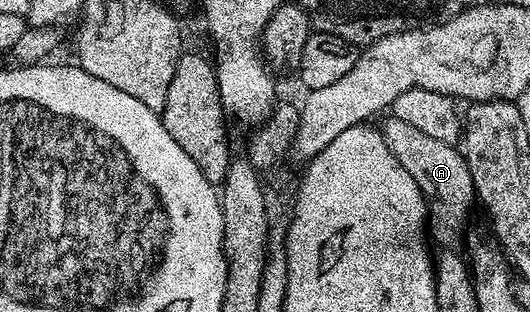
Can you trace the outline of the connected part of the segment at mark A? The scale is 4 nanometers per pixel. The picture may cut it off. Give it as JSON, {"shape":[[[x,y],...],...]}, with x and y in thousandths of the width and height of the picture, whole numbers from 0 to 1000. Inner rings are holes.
{"shape":[[[732,372],[726,385],[721,426],[751,526],[758,526],[758,538],[781,564],[781,590],[789,590],[800,622],[800,641],[808,654],[813,760],[817,750],[832,776],[832,792],[858,792],[858,776],[875,750],[875,721],[883,712],[891,657],[896,663],[902,647],[894,577],[874,490],[855,458],[825,449],[791,410],[781,410],[781,397],[766,397],[766,385],[751,385],[743,372]]]}

